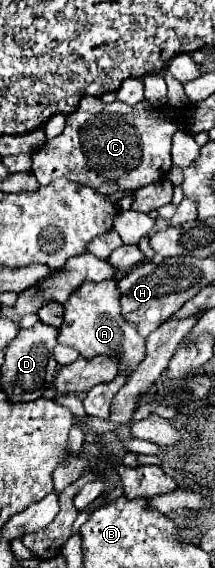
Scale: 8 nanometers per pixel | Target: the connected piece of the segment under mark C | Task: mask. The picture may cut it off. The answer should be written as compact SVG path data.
M84 97L78 109L66 117L64 131L50 139L40 151L32 153L32 175L40 185L66 177L102 195L156 183L172 167L172 135L186 127L186 115L164 111L168 111L168 107L156 107L148 101L128 107L120 101L106 105L100 97Z

